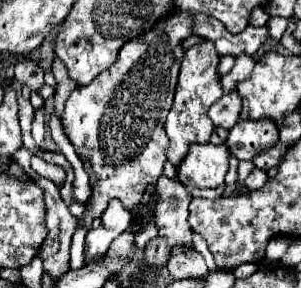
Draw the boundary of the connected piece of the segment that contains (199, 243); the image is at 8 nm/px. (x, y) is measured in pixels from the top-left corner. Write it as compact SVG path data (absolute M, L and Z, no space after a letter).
M193 231L193 246L194 246L194 249L198 251L205 259L208 270L210 272L216 272L218 270L218 267L214 262L214 258L211 252L208 250L206 241L202 236L200 236L200 234L194 231Z

